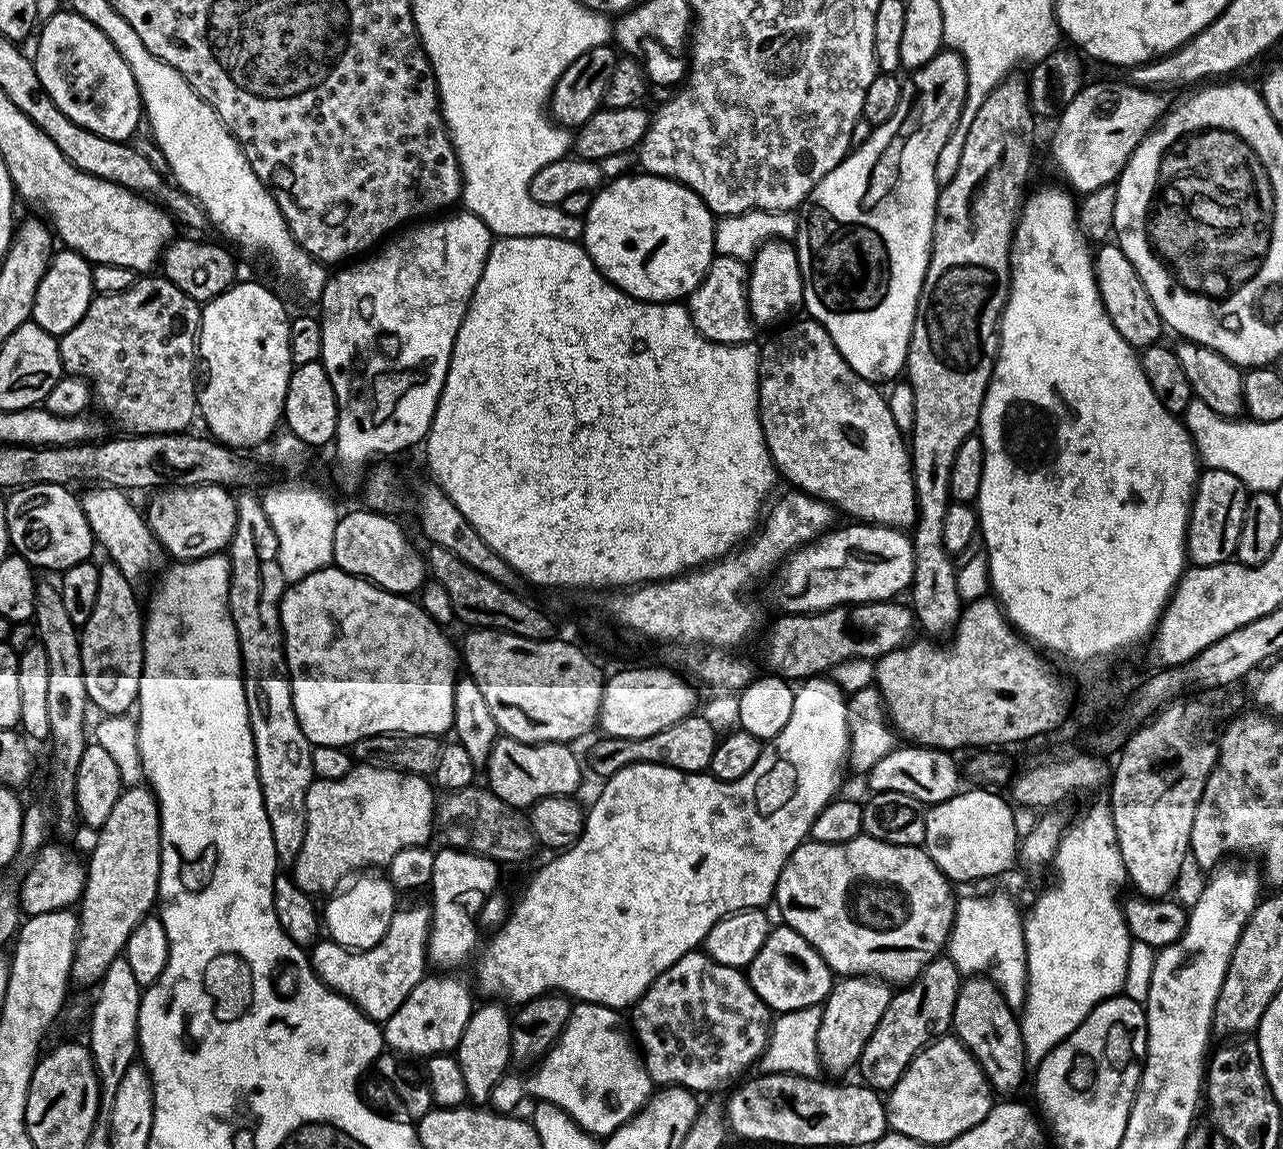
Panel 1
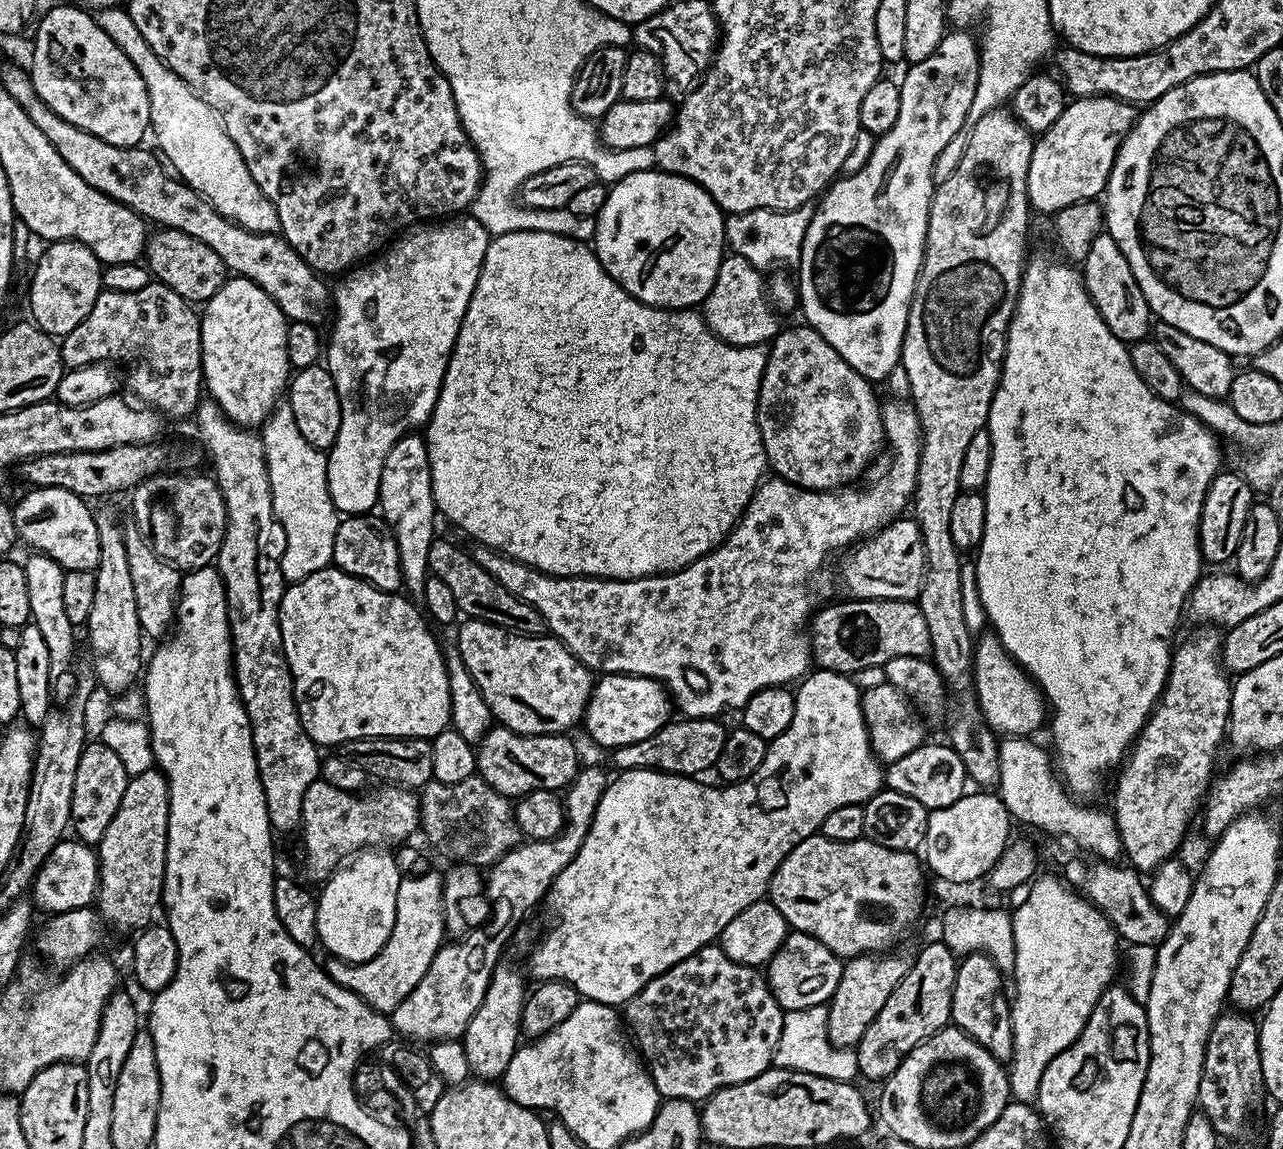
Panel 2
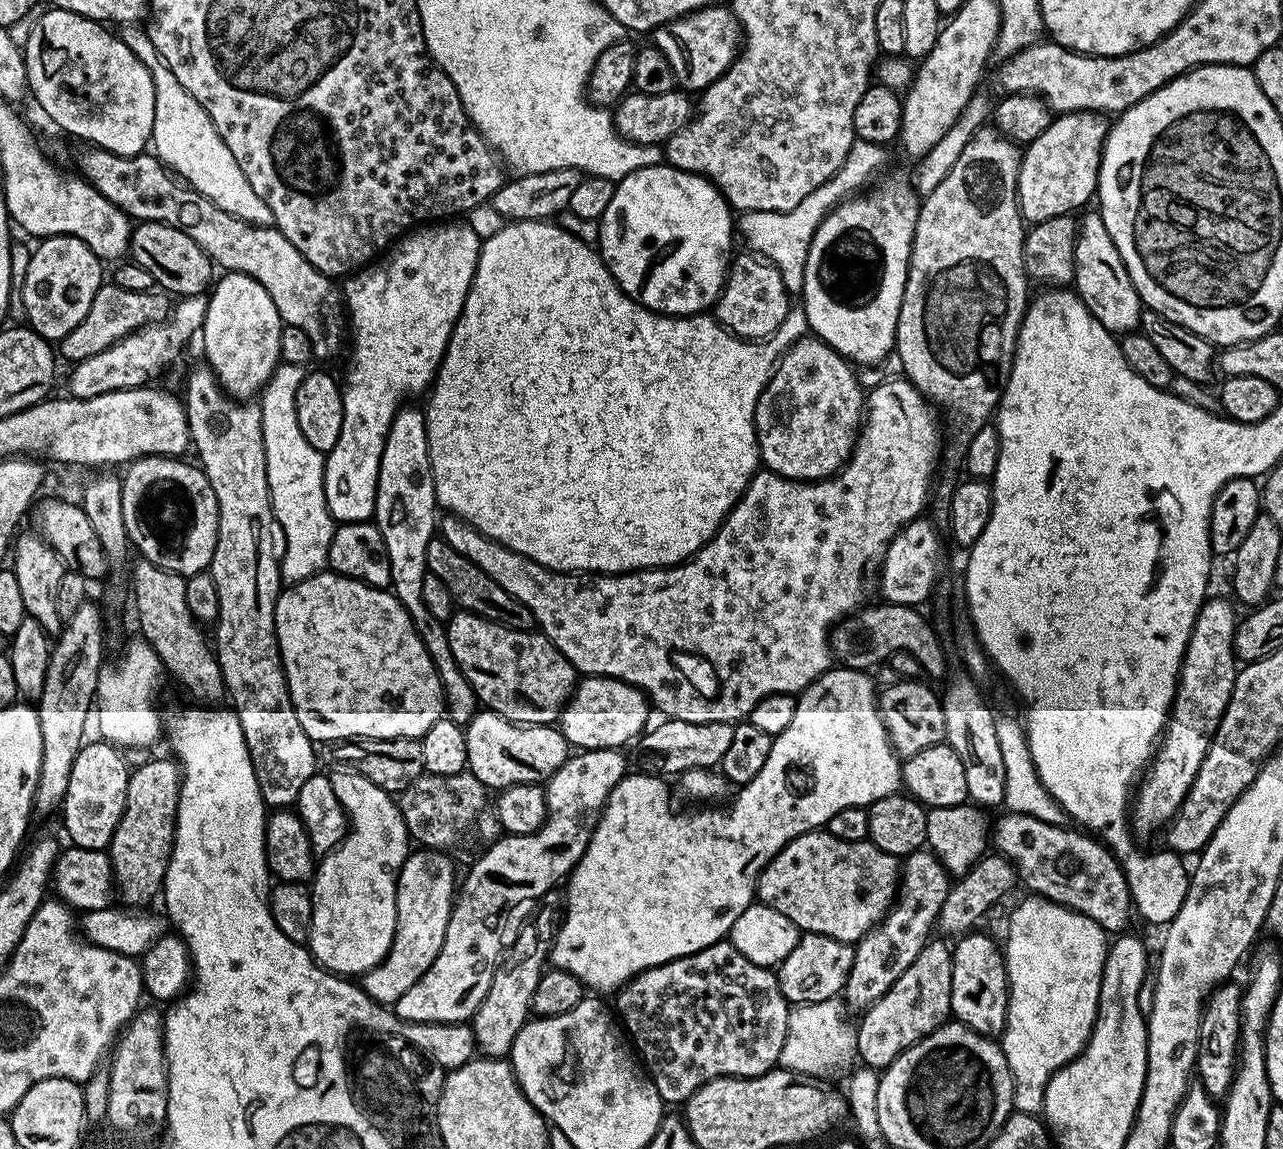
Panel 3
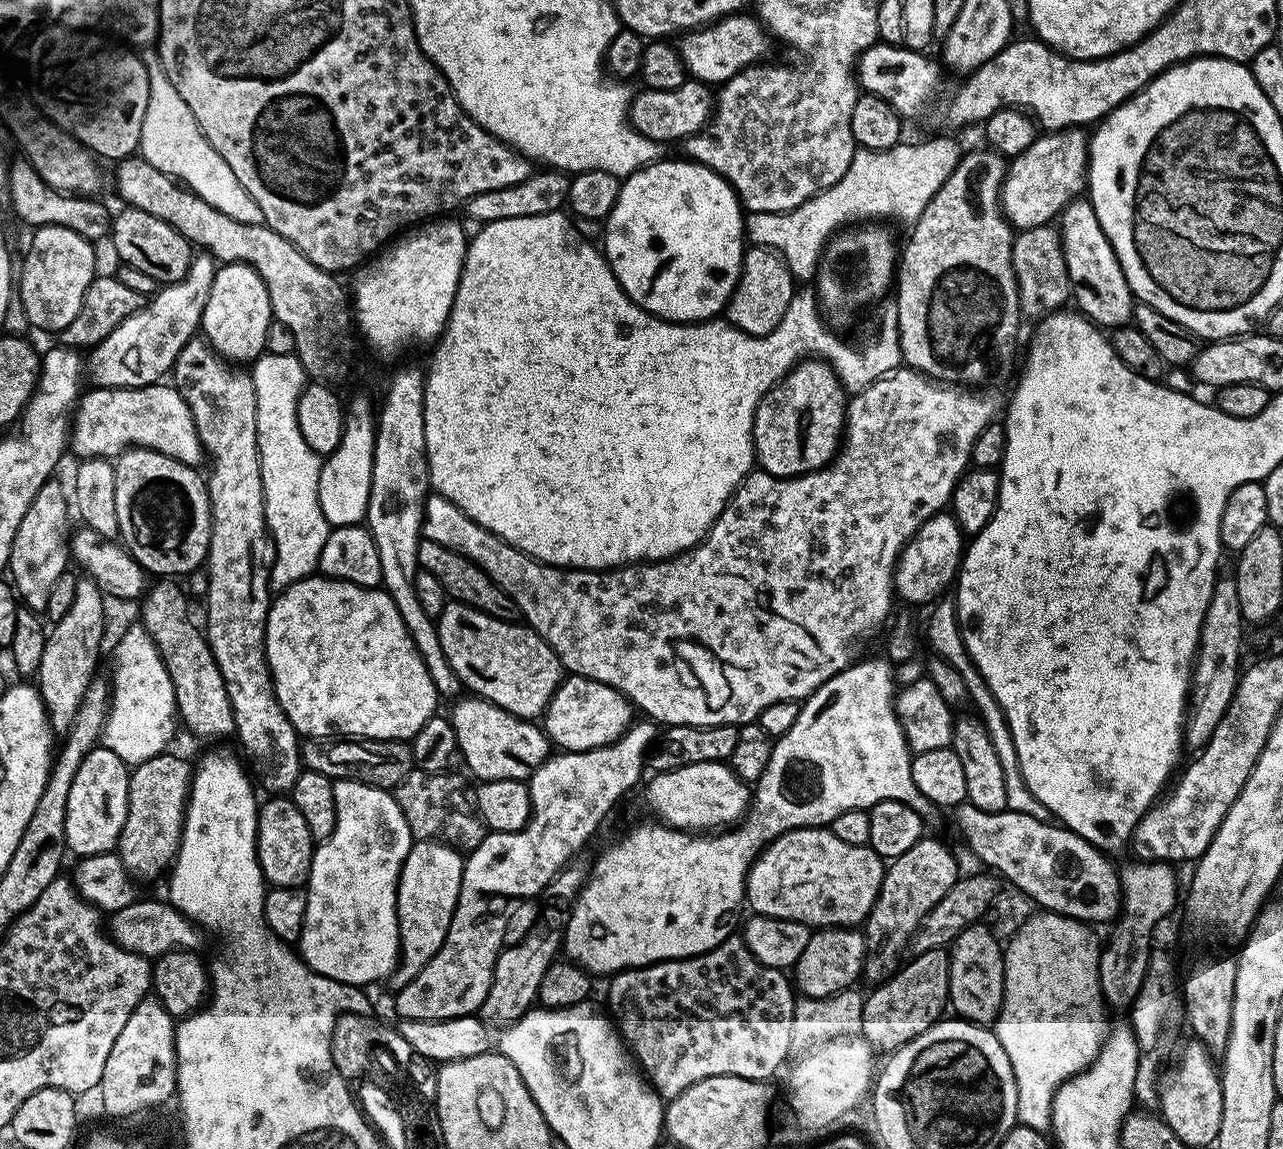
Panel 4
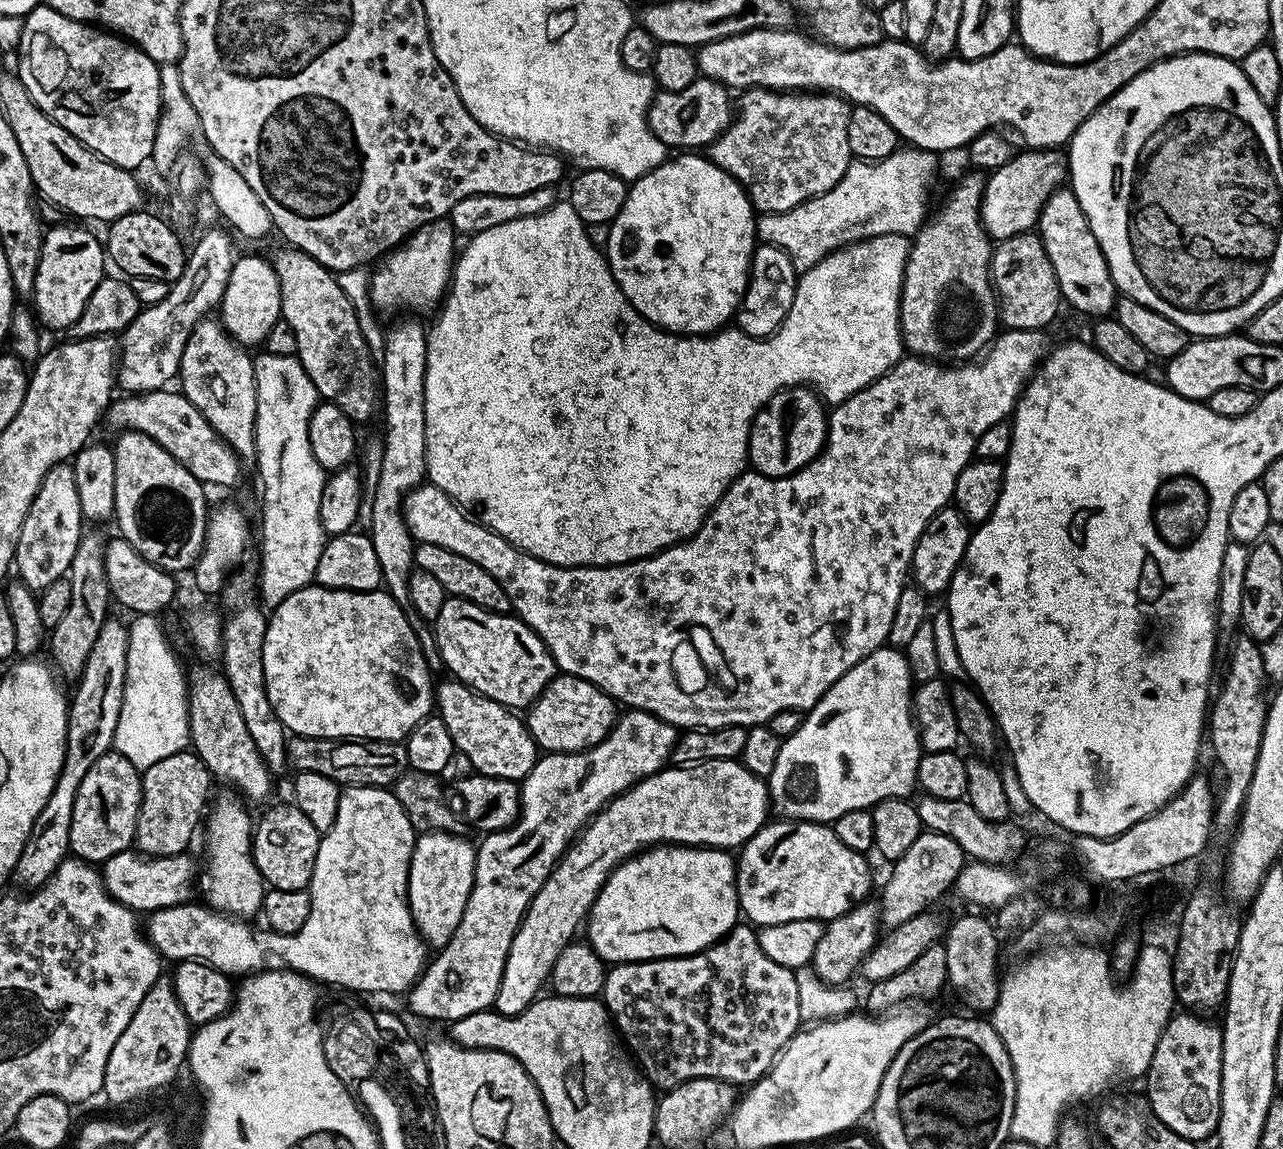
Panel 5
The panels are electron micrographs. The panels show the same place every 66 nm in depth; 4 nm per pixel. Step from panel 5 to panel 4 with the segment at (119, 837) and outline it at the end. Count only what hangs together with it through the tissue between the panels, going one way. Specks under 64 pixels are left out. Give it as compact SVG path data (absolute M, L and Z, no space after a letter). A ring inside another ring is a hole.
M97 746L86 754L74 783L70 785L70 798L66 798L66 848L76 858L113 851L120 843L122 826L126 826L128 810L129 765L118 754Z

